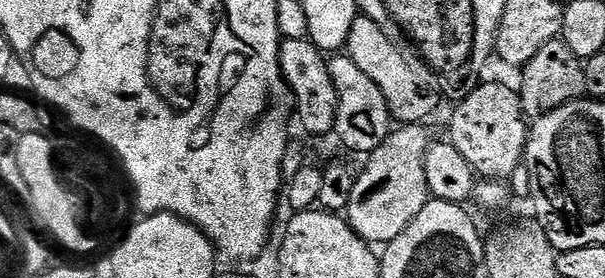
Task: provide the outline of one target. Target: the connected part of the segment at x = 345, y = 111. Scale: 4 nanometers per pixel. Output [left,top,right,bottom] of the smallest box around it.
[329,53,392,151]

